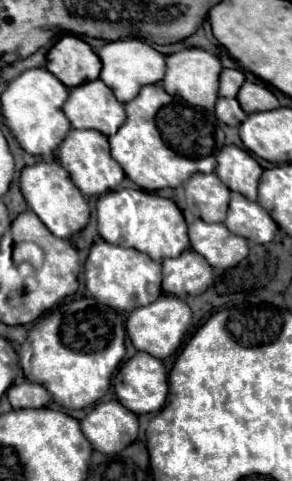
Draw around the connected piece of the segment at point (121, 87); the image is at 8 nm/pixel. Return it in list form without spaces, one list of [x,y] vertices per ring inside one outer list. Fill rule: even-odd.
[[[119,39],[119,41],[105,43],[99,51],[99,59],[103,63],[101,81],[105,81],[109,89],[113,89],[113,95],[121,103],[131,101],[143,85],[159,83],[165,77],[165,55],[155,51],[149,43],[141,39]]]

